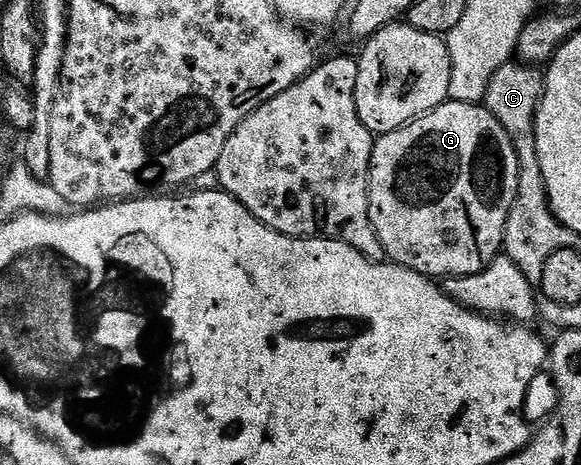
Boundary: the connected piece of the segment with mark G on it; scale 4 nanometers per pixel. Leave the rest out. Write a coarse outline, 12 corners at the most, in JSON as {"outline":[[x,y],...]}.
{"outline":[[447,100],[374,142],[372,227],[431,279],[503,252],[516,147]]}

